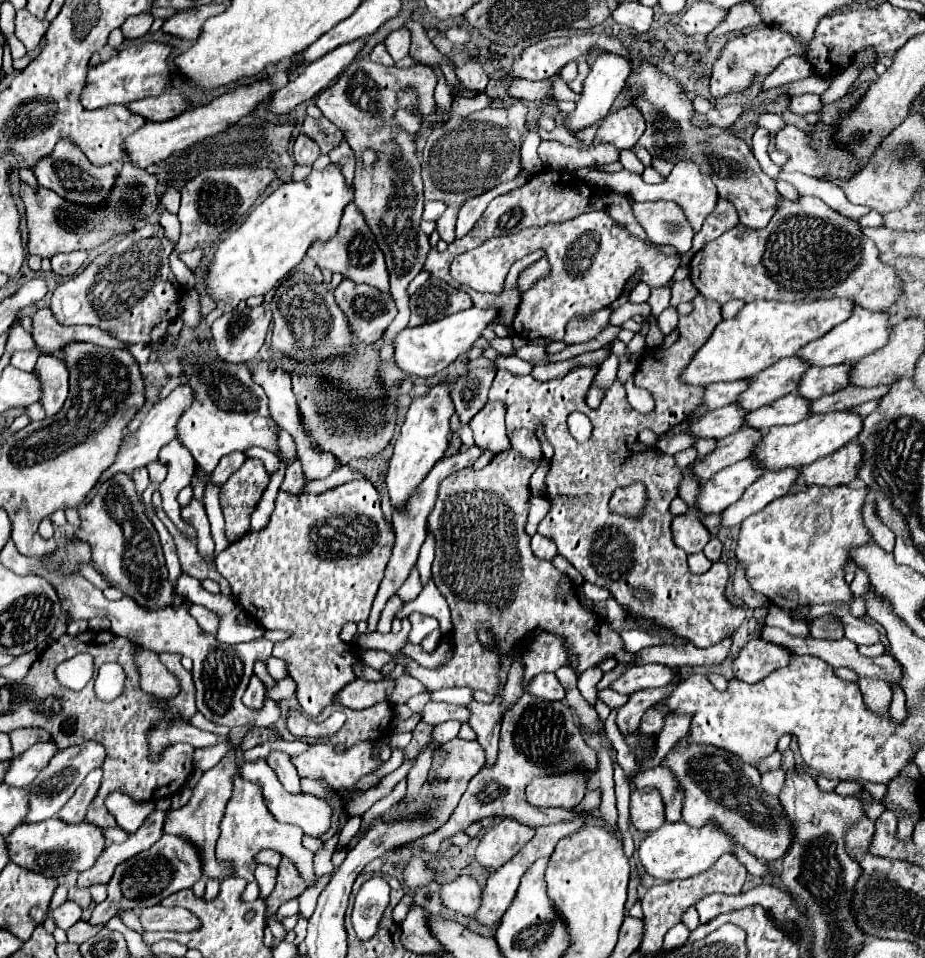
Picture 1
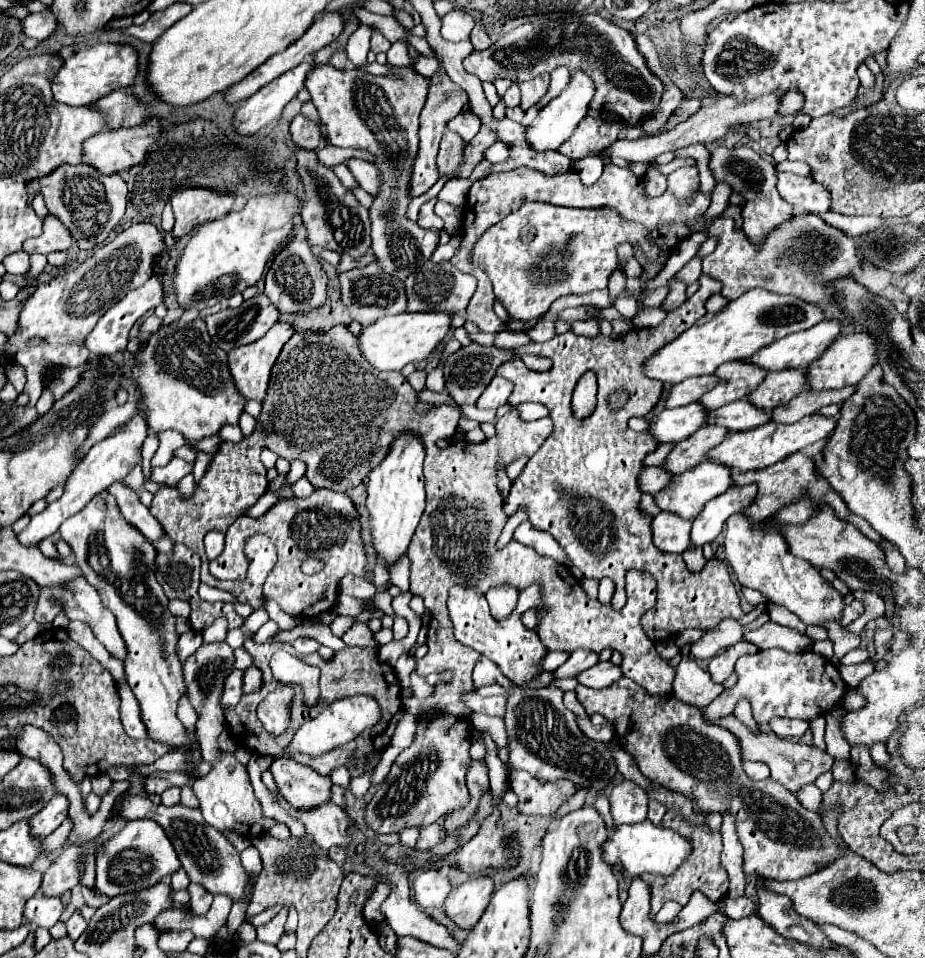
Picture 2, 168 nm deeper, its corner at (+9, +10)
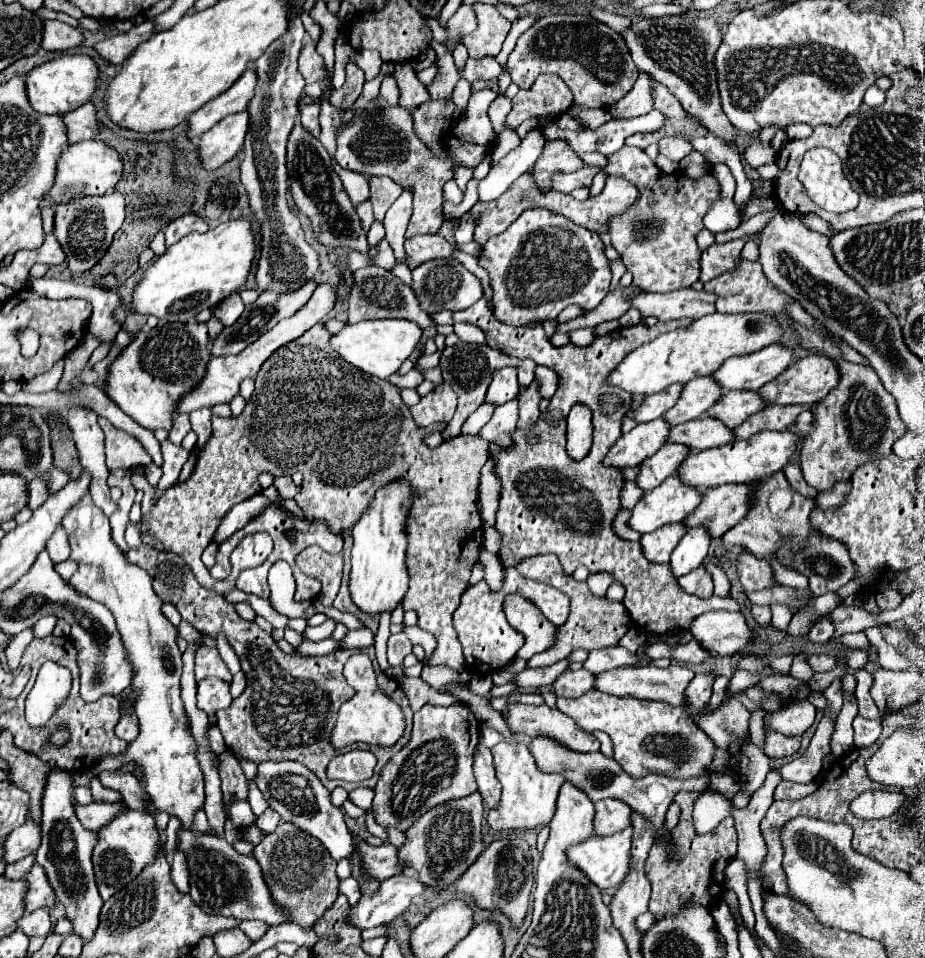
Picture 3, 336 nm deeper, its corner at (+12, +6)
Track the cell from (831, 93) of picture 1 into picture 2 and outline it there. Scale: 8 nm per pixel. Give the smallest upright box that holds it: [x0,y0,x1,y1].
[780,90,804,114]

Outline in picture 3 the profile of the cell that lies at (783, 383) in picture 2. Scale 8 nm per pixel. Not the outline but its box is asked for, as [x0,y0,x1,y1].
[705,390,761,428]

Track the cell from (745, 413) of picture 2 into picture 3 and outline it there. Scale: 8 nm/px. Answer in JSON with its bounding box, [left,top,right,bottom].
[667,418,733,450]

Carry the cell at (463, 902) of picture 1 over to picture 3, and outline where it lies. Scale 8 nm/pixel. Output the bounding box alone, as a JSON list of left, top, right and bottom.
[345,874,425,930]

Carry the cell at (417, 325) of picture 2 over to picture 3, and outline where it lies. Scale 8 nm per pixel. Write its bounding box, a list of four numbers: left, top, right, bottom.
[331,320,421,378]

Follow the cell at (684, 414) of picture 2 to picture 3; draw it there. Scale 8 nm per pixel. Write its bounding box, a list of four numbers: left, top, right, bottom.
[603,418,669,468]

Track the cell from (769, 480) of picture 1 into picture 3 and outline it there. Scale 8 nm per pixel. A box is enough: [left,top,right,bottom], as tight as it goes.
[671,528,709,578]

